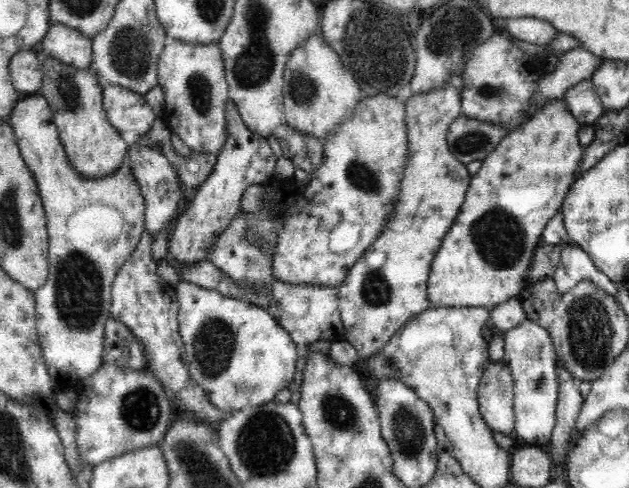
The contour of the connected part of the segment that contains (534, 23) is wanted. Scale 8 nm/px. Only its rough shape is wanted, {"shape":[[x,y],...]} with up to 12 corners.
{"shape":[[535,17],[509,18],[518,40],[548,46],[557,37],[551,23]]}

